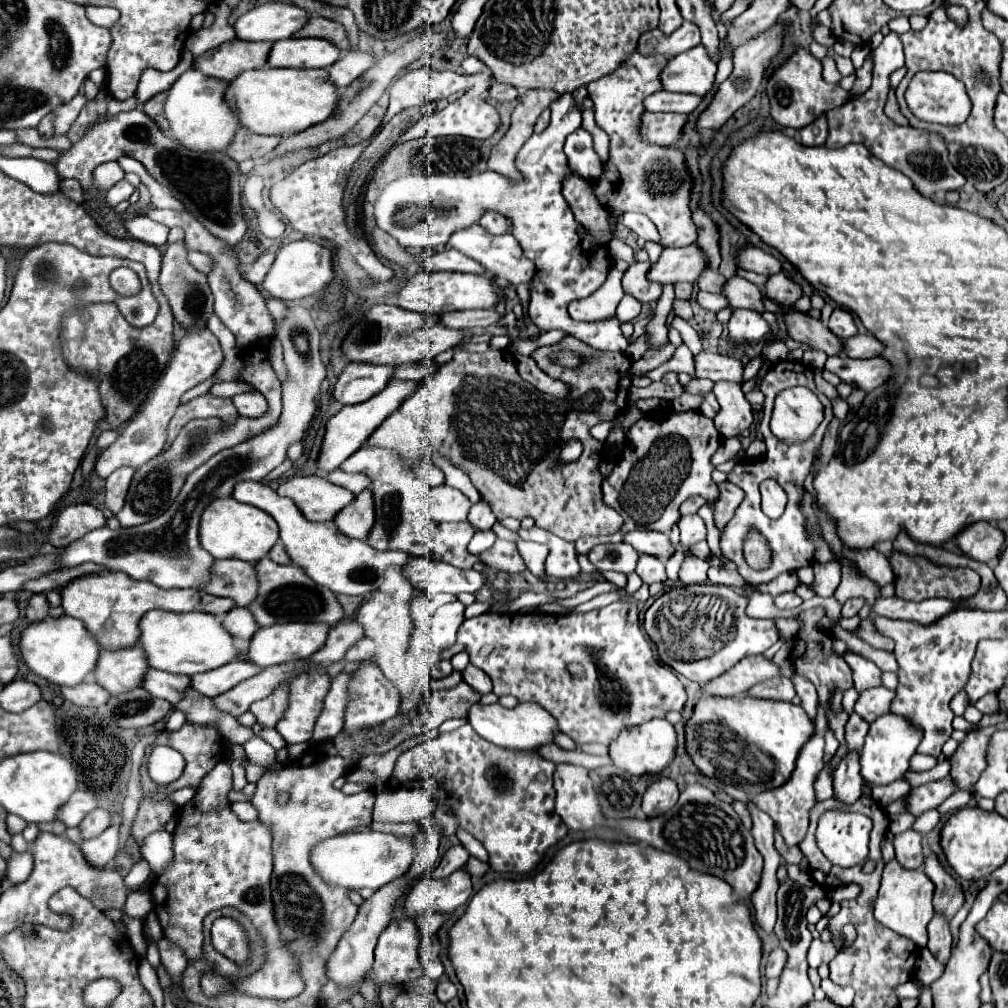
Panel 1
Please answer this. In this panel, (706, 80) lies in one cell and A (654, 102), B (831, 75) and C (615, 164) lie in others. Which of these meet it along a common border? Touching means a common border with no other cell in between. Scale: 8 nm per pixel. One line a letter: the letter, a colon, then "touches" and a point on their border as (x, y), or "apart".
A: touches (683, 92)
B: apart
C: touches (661, 73)

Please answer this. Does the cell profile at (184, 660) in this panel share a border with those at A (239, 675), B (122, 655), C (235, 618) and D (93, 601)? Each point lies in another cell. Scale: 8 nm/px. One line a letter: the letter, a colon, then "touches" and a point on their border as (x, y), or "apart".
A: touches (215, 668)
B: touches (145, 656)
C: touches (225, 629)
D: touches (163, 610)

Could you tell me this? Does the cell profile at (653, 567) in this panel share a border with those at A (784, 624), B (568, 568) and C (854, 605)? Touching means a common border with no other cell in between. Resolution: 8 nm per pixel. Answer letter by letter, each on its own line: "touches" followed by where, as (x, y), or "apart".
A: apart
B: apart
C: apart

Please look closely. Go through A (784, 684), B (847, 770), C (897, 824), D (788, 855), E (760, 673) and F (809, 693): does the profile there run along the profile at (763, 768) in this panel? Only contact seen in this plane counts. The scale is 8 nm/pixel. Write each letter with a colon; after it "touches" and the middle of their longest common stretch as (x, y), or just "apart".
A: touches (769, 699)
B: apart
C: apart
D: apart
E: touches (728, 697)
F: touches (807, 714)

